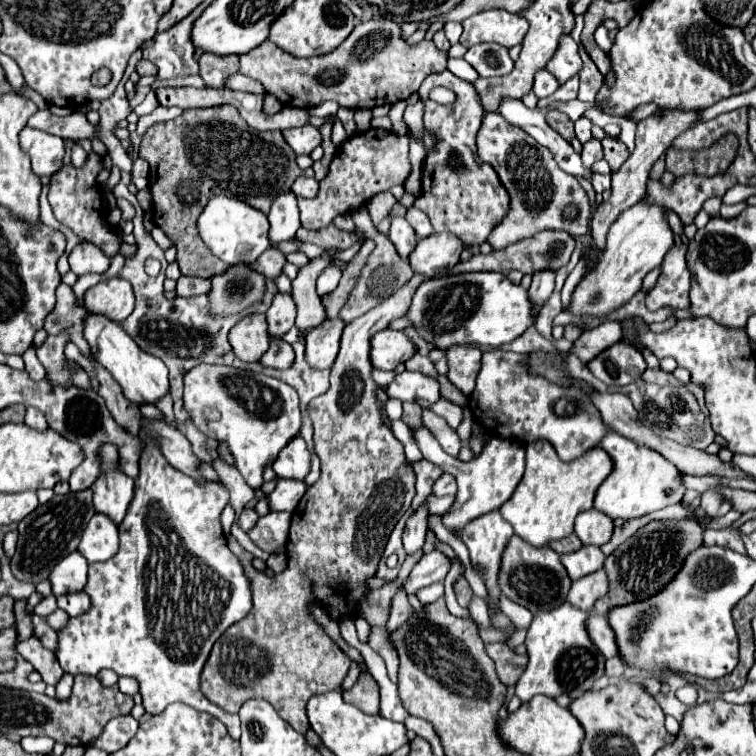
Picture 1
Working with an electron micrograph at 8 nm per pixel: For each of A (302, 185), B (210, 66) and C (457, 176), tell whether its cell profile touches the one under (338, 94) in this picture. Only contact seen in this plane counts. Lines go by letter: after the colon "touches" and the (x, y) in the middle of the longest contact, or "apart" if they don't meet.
A: apart
B: touches (238, 63)
C: touches (429, 74)

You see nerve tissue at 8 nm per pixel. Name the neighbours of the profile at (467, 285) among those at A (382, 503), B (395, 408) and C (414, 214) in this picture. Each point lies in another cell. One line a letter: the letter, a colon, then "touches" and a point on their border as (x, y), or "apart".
A: touches (413, 295)
B: apart
C: apart

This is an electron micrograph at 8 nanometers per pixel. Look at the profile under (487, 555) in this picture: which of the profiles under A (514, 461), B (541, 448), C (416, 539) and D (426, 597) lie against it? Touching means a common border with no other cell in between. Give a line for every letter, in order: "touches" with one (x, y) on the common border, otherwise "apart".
A: touches (476, 518)
B: touches (506, 521)
C: apart
D: apart

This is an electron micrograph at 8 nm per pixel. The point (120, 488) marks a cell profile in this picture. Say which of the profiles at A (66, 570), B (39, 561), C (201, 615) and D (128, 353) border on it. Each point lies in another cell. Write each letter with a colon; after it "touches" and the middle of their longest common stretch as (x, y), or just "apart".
A: apart
B: touches (92, 500)
C: touches (131, 501)
D: apart

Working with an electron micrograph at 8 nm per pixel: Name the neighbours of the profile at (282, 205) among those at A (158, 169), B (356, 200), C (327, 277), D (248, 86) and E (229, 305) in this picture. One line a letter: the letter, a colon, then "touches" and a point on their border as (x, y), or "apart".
A: touches (276, 198)
B: touches (298, 211)
C: apart
D: apart
E: apart

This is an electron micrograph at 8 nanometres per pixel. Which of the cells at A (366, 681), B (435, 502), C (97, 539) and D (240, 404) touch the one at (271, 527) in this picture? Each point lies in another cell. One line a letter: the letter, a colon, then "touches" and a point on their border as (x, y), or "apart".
A: apart
B: apart
C: apart
D: apart

